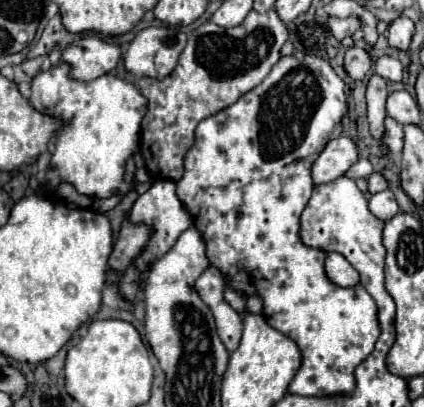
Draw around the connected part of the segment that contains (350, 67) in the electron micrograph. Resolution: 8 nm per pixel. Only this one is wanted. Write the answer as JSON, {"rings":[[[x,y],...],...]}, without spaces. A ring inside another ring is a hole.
{"rings":[[[352,46],[345,52],[345,72],[353,80],[363,80],[371,68],[372,58],[367,49]]]}

